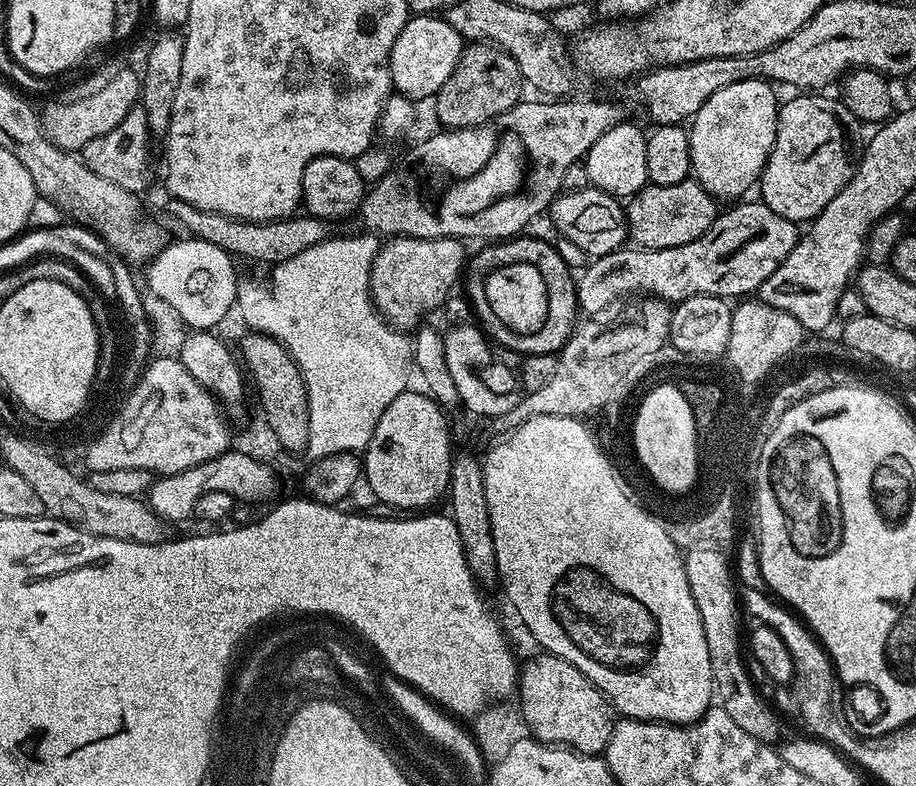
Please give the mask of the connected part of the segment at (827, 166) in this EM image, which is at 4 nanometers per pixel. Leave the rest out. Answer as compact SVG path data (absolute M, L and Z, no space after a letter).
M796 94L793 100L788 100L779 105L776 113L776 137L774 138L774 146L770 150L768 155L768 161L764 164L764 170L758 177L758 189L760 188L759 199L766 205L770 210L774 210L774 214L778 214L782 218L791 220L793 222L811 222L815 220L817 214L828 205L830 198L834 198L834 194L838 194L848 183L850 175L850 164L848 168L848 132L844 129L844 124L840 120L848 120L849 112L847 106L844 105L844 101L840 98L831 100L828 96L820 96L824 94Z

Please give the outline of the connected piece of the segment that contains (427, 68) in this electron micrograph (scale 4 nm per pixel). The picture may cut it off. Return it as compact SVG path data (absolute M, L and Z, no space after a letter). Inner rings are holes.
M416 14L402 26L402 34L390 50L390 78L392 87L399 95L413 102L435 97L440 87L454 74L466 41L450 26L446 19L436 14Z

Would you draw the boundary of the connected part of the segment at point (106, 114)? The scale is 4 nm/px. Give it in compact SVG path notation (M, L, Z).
M104 64L97 70L96 76L73 86L69 92L61 94L42 108L44 133L66 152L79 153L94 138L102 138L122 118L137 107L140 99L140 83L142 76L128 64Z

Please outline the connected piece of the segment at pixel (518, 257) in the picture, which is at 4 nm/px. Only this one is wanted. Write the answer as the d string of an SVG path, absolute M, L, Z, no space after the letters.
M517 234L507 238L497 239L495 242L488 242L484 249L476 257L469 259L466 264L466 280L468 276L468 288L466 295L475 311L482 314L488 312L490 301L486 298L486 278L496 268L510 266L514 262L526 262L542 274L542 282L546 282L546 294L548 295L548 313L546 322L537 332L515 332L509 328L501 327L500 340L508 348L520 352L521 357L533 356L534 354L556 354L564 347L566 341L572 337L577 327L578 305L576 302L576 281L573 269L562 258L556 249L555 243L547 244L536 236L529 234Z

